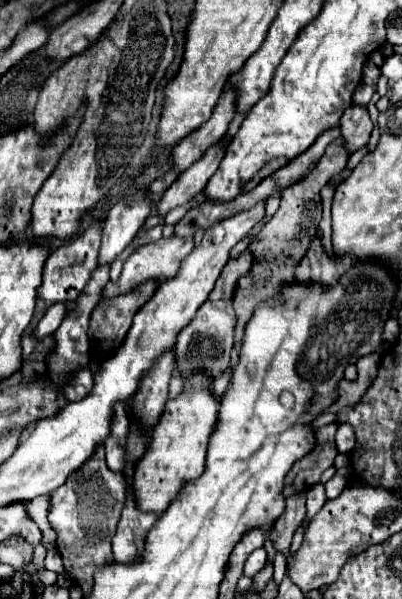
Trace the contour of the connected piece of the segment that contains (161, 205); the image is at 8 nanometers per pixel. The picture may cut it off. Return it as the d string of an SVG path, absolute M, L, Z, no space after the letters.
M216 143L212 145L206 155L194 163L190 169L186 169L162 195L162 199L158 201L156 213L160 217L166 217L168 211L172 211L174 207L186 205L194 199L196 193L200 193L204 189L204 185L208 183L208 179L216 173L220 161L224 157L224 145Z

